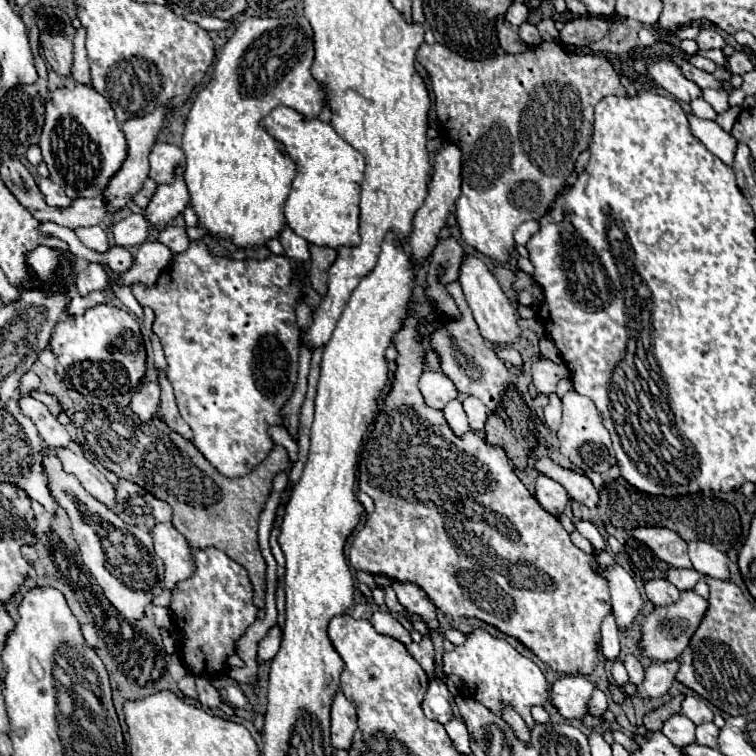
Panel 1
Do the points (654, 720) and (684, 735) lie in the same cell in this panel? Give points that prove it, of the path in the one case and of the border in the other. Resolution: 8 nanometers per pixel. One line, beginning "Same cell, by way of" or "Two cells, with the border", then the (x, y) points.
Two cells, with the border (661, 731), (664, 722), (666, 722), (668, 718), (671, 718), (672, 716), (674, 716), (674, 714), (681, 713)

